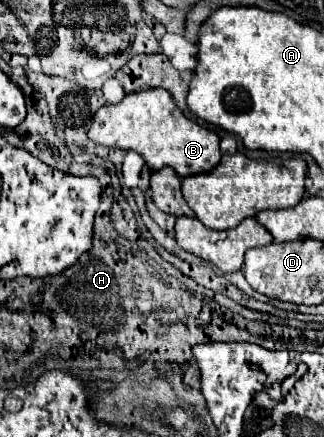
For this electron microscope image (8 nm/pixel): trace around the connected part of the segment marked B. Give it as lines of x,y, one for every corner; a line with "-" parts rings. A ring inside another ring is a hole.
151,88
127,94
115,106
103,106
95,112
93,124
89,128
89,138
103,146
117,146
121,150
135,150
141,154
151,170
163,166
175,168
175,172
185,178
191,174
201,174
213,170
221,162
219,134
189,120
171,94
163,88

